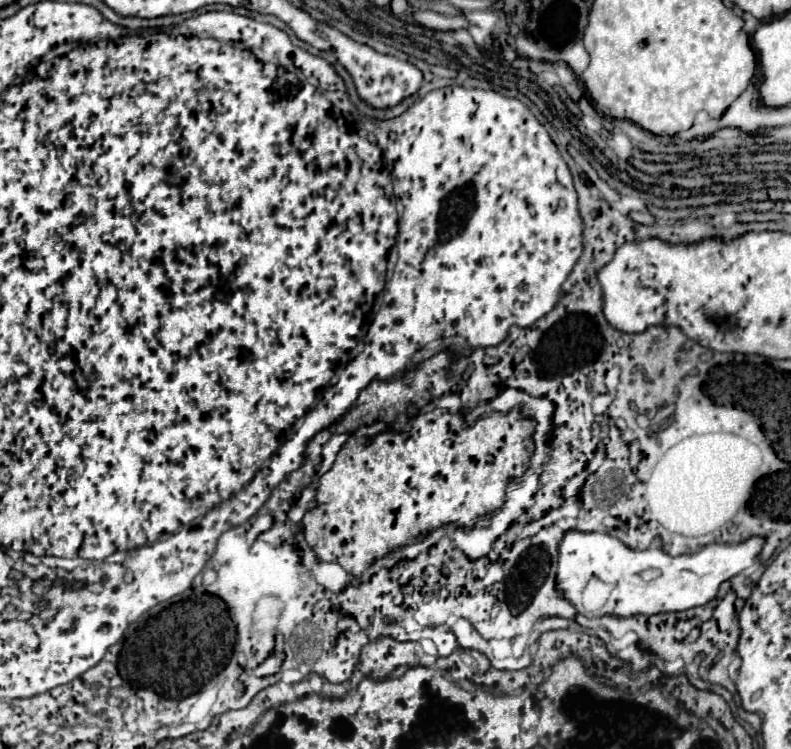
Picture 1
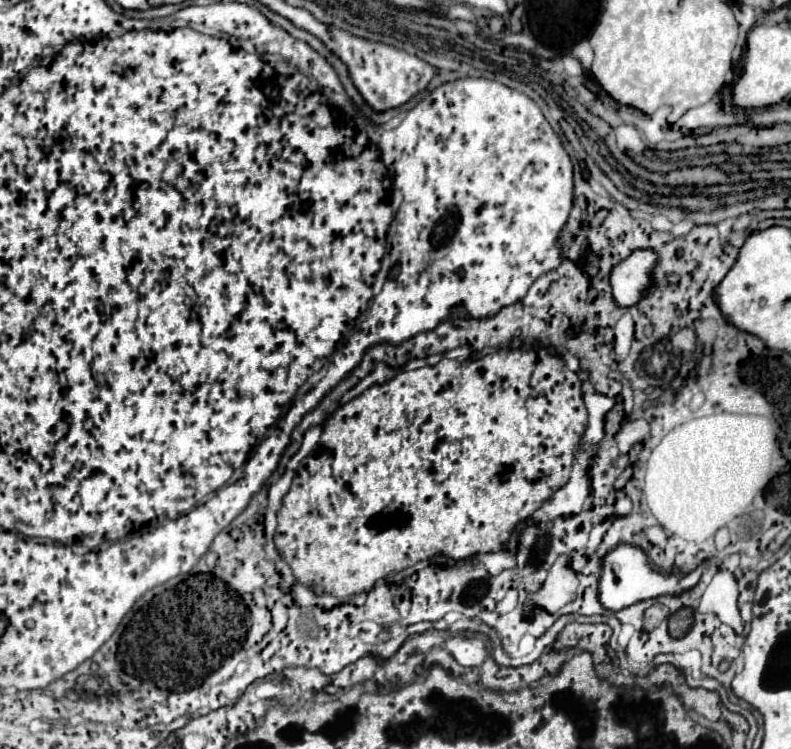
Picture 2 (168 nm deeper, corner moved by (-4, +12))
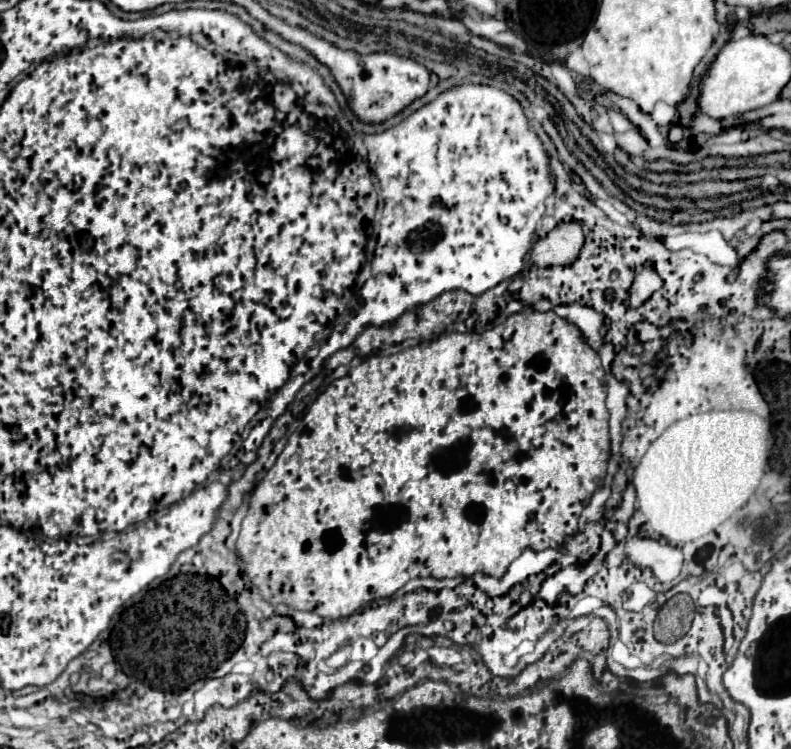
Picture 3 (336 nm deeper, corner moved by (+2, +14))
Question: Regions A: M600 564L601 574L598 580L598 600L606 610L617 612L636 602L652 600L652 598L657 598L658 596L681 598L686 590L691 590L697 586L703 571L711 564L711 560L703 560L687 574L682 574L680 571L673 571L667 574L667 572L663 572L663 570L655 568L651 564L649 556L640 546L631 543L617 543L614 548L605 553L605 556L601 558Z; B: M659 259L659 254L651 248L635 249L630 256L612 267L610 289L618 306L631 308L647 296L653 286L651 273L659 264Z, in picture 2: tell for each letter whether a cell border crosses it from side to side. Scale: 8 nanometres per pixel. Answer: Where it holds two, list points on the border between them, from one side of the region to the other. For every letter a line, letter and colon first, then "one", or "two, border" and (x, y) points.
A: one
B: one

